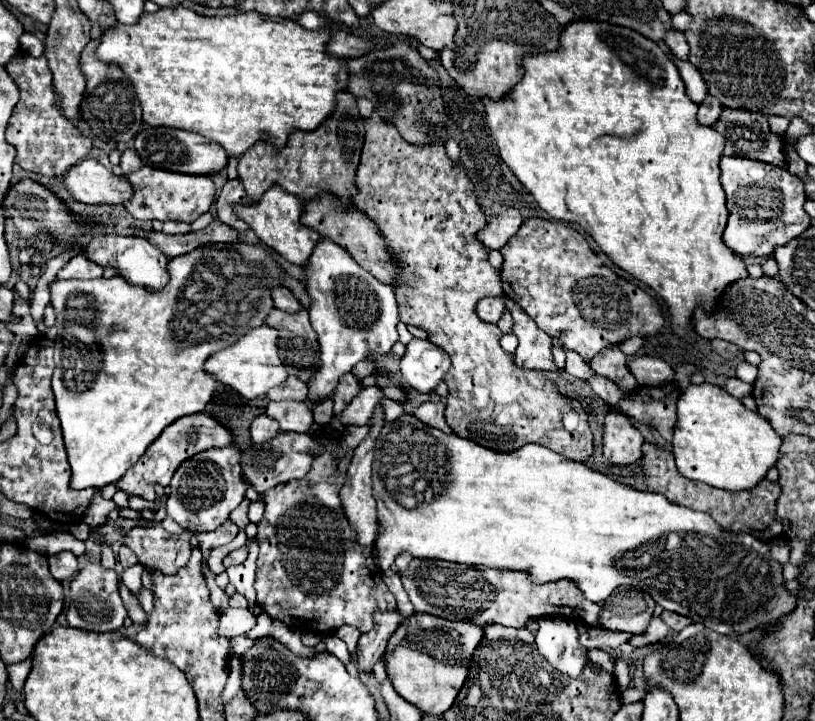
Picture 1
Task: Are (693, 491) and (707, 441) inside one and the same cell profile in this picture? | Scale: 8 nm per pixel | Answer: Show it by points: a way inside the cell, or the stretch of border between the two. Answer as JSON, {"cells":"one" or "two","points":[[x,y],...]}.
{"cells":"two","points":[[672,450],[677,468],[685,478],[704,482],[709,486],[713,486],[713,488],[738,493],[738,491],[750,490],[762,479],[766,479]]}

